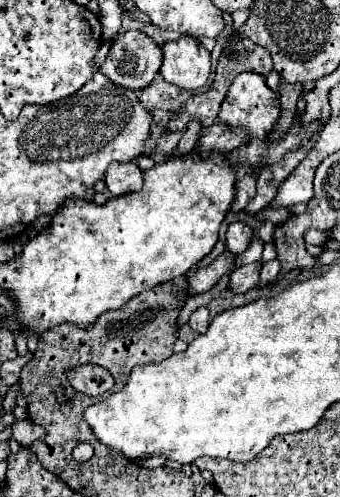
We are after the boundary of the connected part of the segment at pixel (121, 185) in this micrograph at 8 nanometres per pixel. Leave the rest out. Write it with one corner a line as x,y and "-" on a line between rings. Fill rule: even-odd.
135,162
111,164
105,172
105,184
111,196
123,196
129,192
139,192
143,188
143,172

